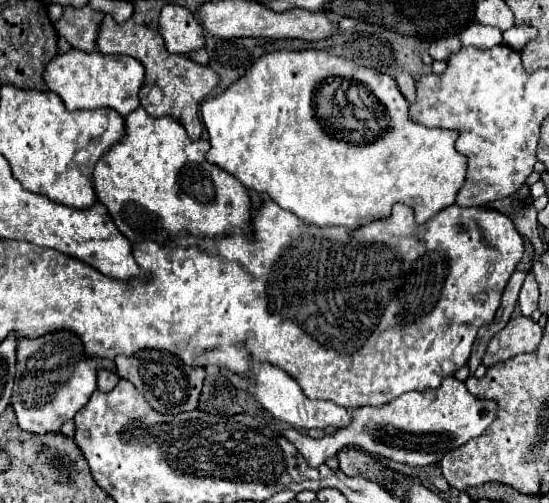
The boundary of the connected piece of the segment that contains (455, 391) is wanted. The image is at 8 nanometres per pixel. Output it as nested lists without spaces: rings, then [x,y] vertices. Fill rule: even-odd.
[[[446,377],[438,387],[438,391],[426,391],[426,393],[410,391],[400,395],[392,403],[380,407],[356,407],[350,409],[350,413],[352,413],[352,425],[338,429],[336,435],[330,437],[312,439],[296,429],[284,429],[280,431],[280,435],[288,439],[292,445],[296,445],[300,455],[314,469],[318,469],[326,459],[334,457],[338,449],[350,445],[396,463],[424,467],[424,465],[440,463],[444,455],[484,433],[484,429],[498,417],[498,405],[494,399],[474,397],[466,389],[464,381],[456,377]]]

